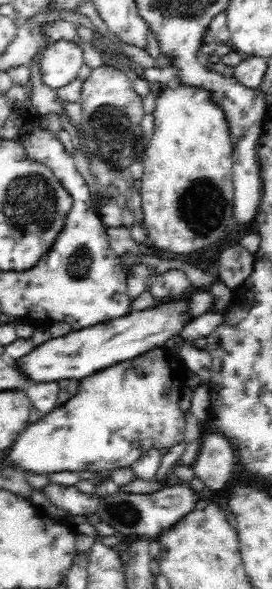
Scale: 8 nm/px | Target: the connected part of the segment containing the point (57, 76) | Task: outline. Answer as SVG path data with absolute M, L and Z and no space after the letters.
M59 39L42 52L41 77L49 87L56 90L77 78L85 64L84 51L78 43Z

